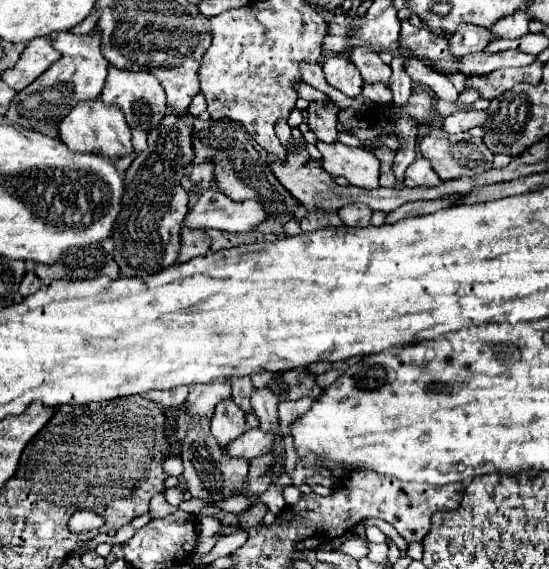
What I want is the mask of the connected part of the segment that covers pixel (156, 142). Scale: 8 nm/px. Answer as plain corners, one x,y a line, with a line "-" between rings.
167,115
155,129
149,131
149,147
131,163
125,171
125,193
121,197
121,211
113,225
113,259
117,261
123,277
141,277
163,271
175,265
179,255
179,231
181,221
189,211
189,193
179,185
181,177
187,175
187,167
193,159
193,145
191,145
191,125
195,117
191,115

